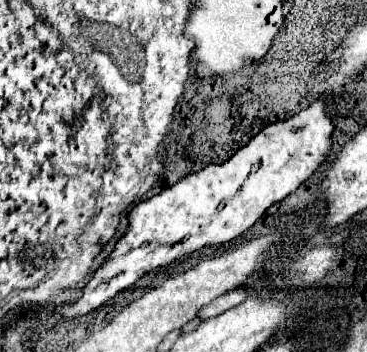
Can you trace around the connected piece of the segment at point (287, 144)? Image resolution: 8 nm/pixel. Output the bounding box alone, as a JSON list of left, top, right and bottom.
[56,101,334,317]

